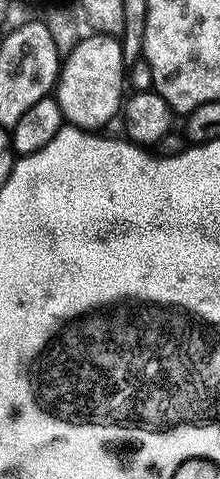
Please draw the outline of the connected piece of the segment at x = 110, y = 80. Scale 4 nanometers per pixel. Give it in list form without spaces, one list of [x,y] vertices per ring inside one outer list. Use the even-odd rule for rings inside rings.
[[[93,32],[91,37],[82,39],[74,51],[63,58],[60,76],[56,82],[54,96],[60,104],[65,122],[78,129],[99,130],[112,116],[119,114],[124,93],[124,54],[126,49],[117,38],[106,33]]]

